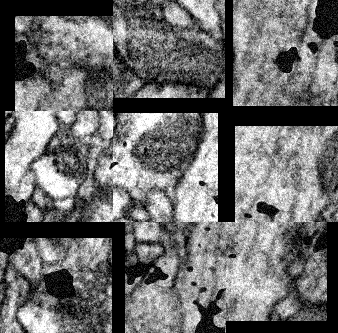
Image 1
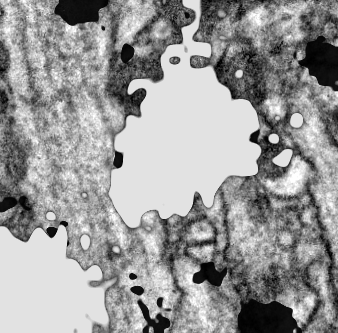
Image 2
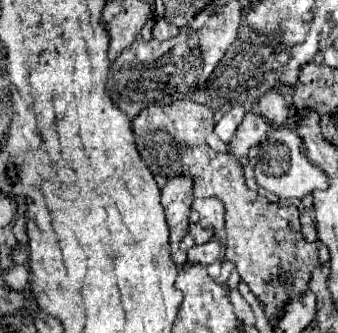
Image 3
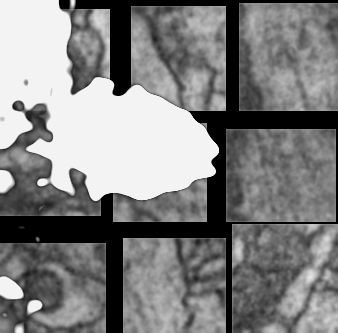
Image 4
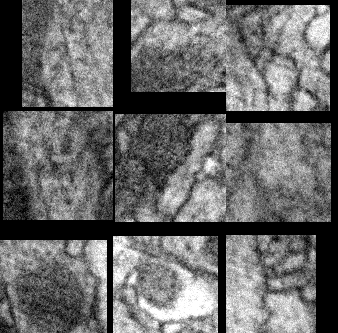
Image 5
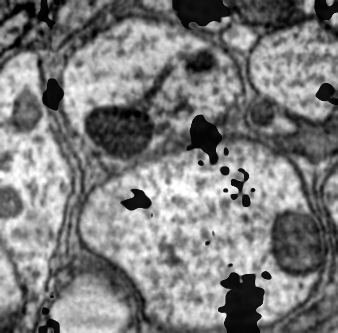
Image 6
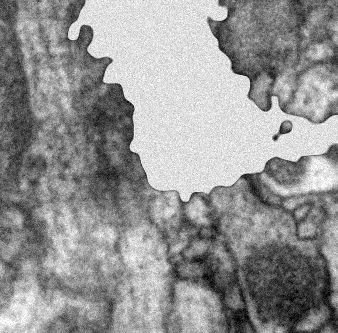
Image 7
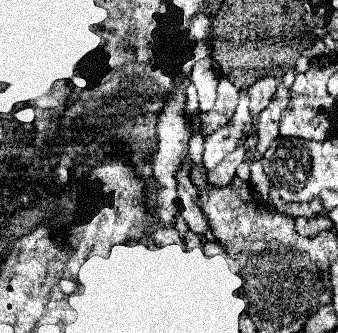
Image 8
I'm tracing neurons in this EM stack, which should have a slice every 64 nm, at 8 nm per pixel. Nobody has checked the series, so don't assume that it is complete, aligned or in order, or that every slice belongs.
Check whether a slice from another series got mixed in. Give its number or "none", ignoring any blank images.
6

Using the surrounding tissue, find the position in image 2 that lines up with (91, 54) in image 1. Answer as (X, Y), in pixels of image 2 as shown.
(261, 39)

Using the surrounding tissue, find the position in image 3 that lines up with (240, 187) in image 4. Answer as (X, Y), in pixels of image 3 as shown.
(18, 169)

